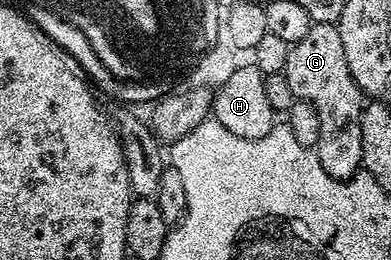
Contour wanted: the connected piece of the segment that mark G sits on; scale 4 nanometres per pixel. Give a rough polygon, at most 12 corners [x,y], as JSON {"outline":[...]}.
{"outline":[[312,23],[282,73],[321,122],[321,167],[363,163],[365,95],[338,24]]}

